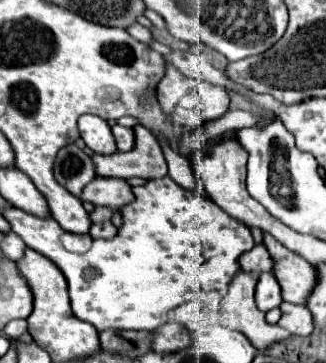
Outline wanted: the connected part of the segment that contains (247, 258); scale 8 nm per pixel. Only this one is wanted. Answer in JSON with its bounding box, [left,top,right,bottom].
[239,245,273,275]

